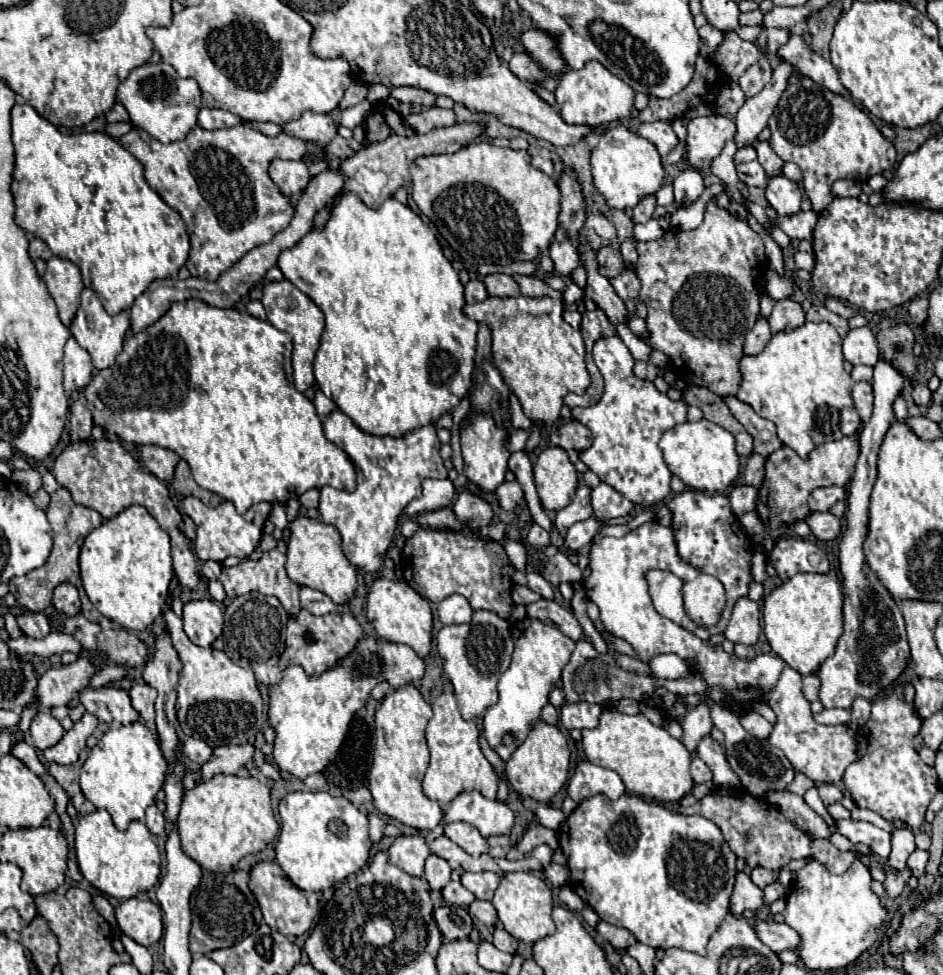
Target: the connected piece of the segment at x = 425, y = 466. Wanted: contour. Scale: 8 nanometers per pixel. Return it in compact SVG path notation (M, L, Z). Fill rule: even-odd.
M334 409L324 421L324 435L336 447L346 451L346 455L356 463L358 487L354 493L338 491L334 487L322 487L318 505L320 517L324 523L330 523L340 531L342 551L352 565L366 571L376 571L384 563L382 557L392 543L400 513L412 499L422 495L422 481L428 477L448 477L448 471L440 457L436 427L426 425L400 439L374 437L358 429L352 419L340 409Z

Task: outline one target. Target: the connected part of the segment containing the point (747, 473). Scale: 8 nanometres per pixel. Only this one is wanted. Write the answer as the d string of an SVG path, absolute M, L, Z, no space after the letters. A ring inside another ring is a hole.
M750 453L746 467L744 467L744 481L750 487L760 487L764 479L764 457L760 457L758 453Z

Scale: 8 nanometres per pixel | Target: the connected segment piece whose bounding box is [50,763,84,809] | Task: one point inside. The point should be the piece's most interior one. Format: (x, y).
(67, 776)

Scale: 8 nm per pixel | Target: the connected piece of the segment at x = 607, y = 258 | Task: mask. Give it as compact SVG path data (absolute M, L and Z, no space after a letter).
M602 247L600 251L596 251L596 261L600 265L600 273L608 279L618 277L626 269L620 251L612 249L612 247Z

